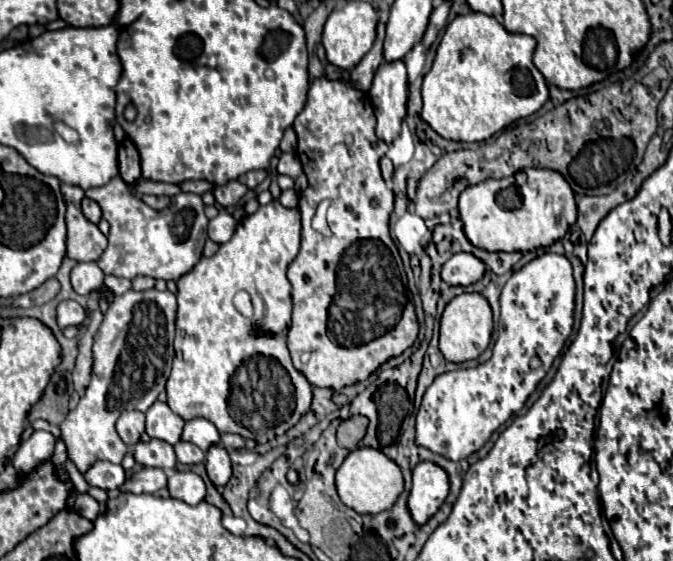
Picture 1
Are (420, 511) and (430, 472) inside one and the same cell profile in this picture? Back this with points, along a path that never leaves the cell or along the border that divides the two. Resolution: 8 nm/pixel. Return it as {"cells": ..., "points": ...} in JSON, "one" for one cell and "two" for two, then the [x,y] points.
{"cells":"one","points":[[431,491]]}

